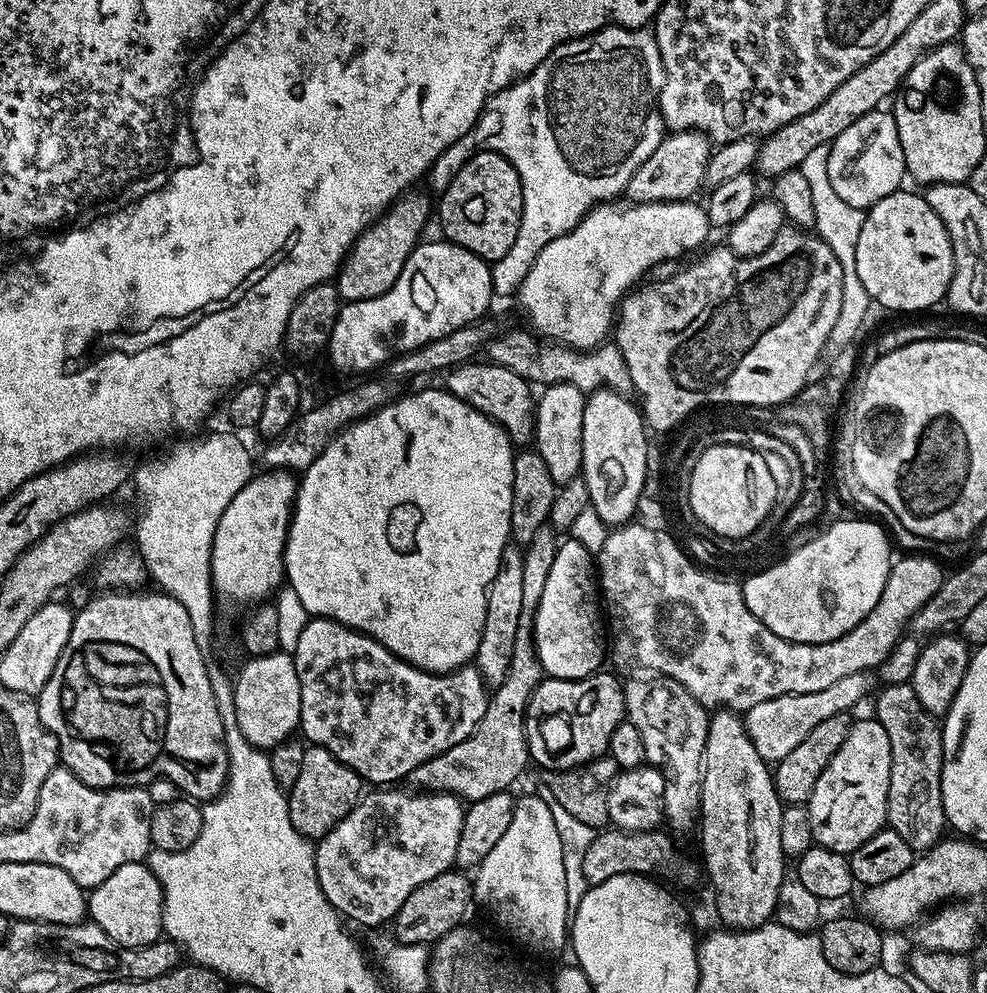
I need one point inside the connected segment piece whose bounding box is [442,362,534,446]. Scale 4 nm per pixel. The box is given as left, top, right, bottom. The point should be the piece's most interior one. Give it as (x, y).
(496, 391)

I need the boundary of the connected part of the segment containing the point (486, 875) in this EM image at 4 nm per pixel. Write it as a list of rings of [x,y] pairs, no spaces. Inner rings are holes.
[[[538,794],[517,799],[506,834],[474,870],[472,894],[475,903],[493,912],[518,943],[536,952],[563,953],[570,940],[570,909],[562,867],[562,838],[558,838],[550,806]]]

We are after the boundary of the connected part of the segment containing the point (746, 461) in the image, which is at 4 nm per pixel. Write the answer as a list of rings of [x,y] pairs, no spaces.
[[[743,444],[710,446],[698,458],[693,473],[690,474],[689,504],[702,526],[716,528],[716,532],[728,532],[728,536],[740,536],[740,532],[748,532],[748,528],[756,528],[756,520],[760,520],[760,516],[771,514],[778,497],[777,481],[771,466],[764,461],[763,452],[744,447]]]

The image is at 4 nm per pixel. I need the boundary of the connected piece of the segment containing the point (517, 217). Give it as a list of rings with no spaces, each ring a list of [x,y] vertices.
[[[495,151],[477,152],[454,174],[454,178],[445,184],[443,192],[438,196],[438,216],[440,212],[440,228],[444,231],[445,241],[462,246],[470,250],[476,256],[481,256],[483,260],[494,262],[514,246],[514,238],[518,238],[518,230],[522,222],[522,210],[524,209],[524,199],[522,198],[522,182],[518,178],[518,170],[502,158],[502,154]]]

